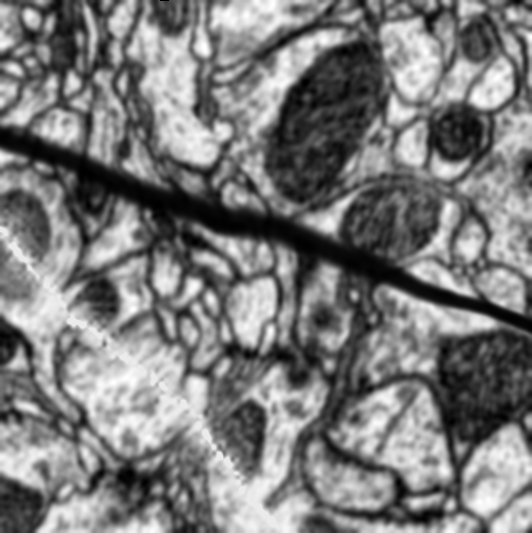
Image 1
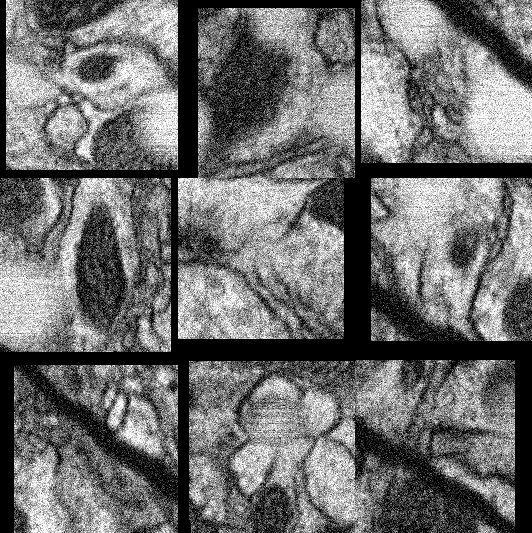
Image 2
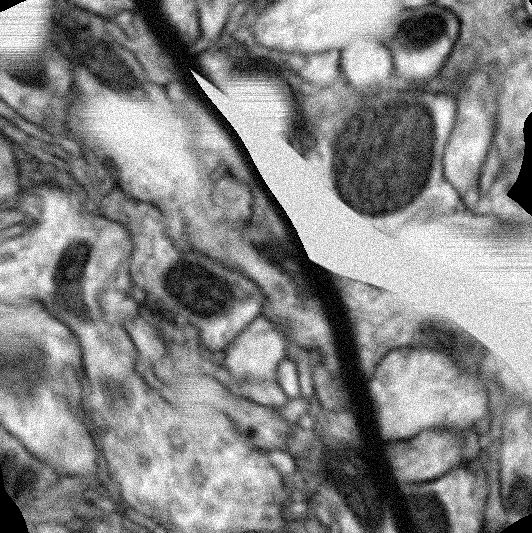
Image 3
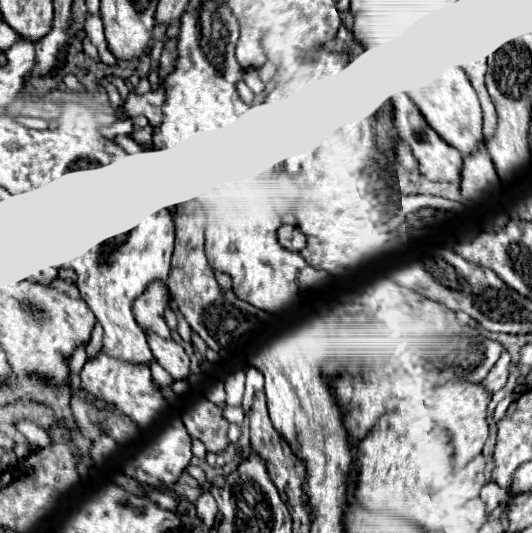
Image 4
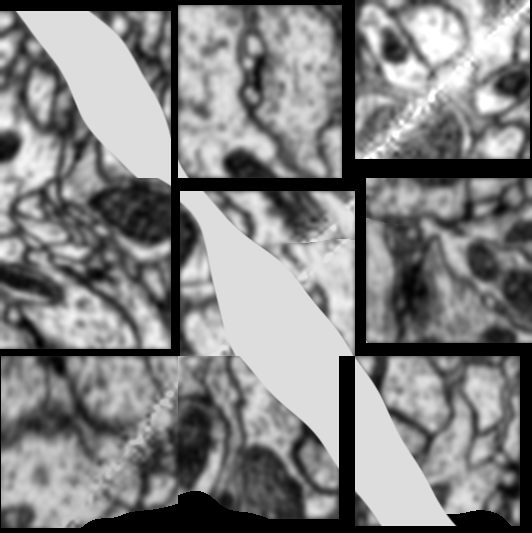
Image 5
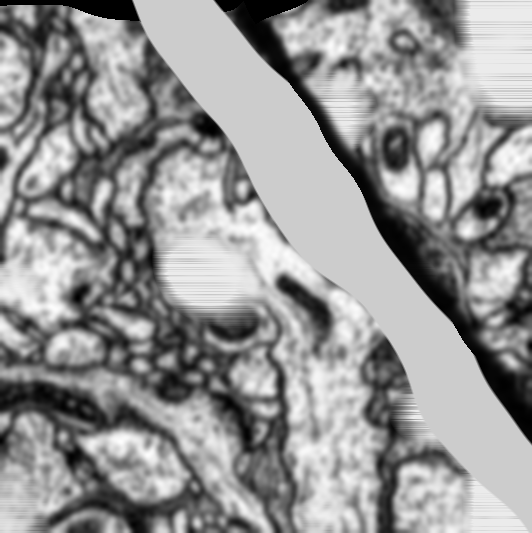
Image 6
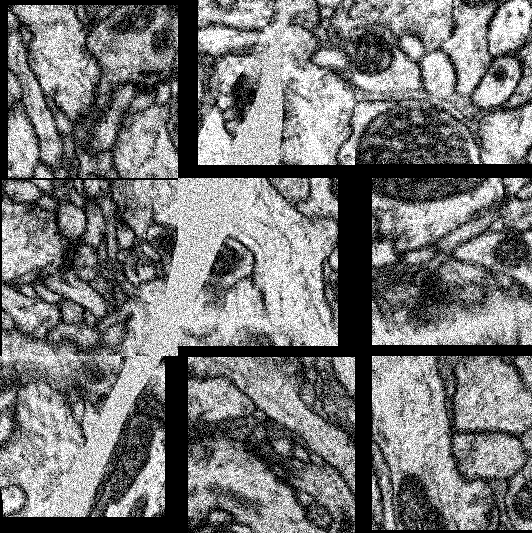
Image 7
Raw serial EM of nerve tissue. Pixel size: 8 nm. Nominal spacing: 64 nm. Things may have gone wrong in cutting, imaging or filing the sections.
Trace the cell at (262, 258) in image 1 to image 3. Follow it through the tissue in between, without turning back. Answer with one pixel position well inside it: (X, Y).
(222, 305)

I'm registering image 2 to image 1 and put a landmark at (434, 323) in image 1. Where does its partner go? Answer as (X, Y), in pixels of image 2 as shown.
(165, 3)

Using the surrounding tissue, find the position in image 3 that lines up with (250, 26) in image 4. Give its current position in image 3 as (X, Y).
(146, 54)

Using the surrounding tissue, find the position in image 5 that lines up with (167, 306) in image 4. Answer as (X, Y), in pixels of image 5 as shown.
(46, 200)

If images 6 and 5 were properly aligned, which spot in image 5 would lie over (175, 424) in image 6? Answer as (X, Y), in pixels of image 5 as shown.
(130, 325)

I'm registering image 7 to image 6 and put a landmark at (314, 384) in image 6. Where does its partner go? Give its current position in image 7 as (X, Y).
(288, 309)

